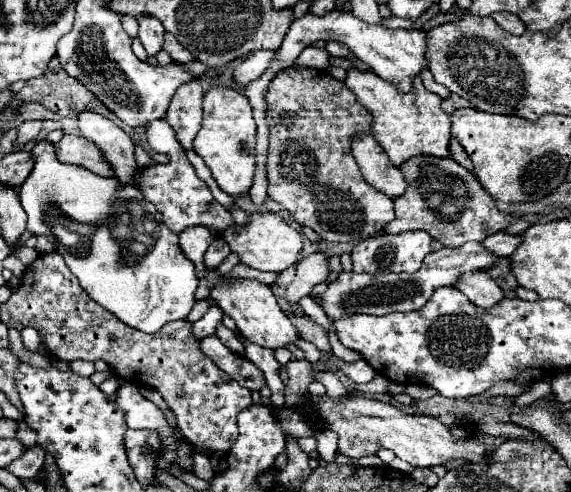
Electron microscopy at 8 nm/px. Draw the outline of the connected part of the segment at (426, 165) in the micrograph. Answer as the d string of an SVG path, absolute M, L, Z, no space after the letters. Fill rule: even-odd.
M420 155L406 161L400 171L408 181L408 189L404 195L394 199L396 219L384 227L386 233L398 235L424 229L444 247L458 247L468 241L484 241L488 235L498 233L516 221L514 217L502 215L490 195L480 187L474 173L458 165L454 159ZM446 199L450 199L452 203L448 203Z

